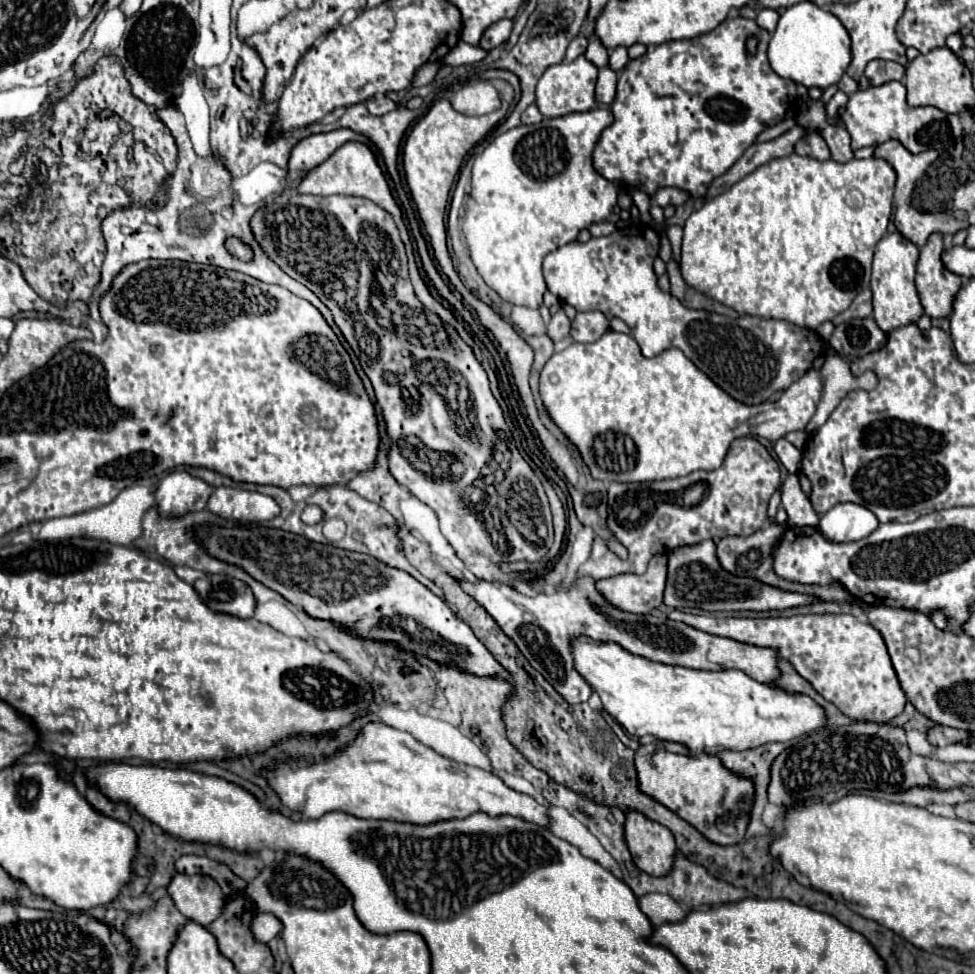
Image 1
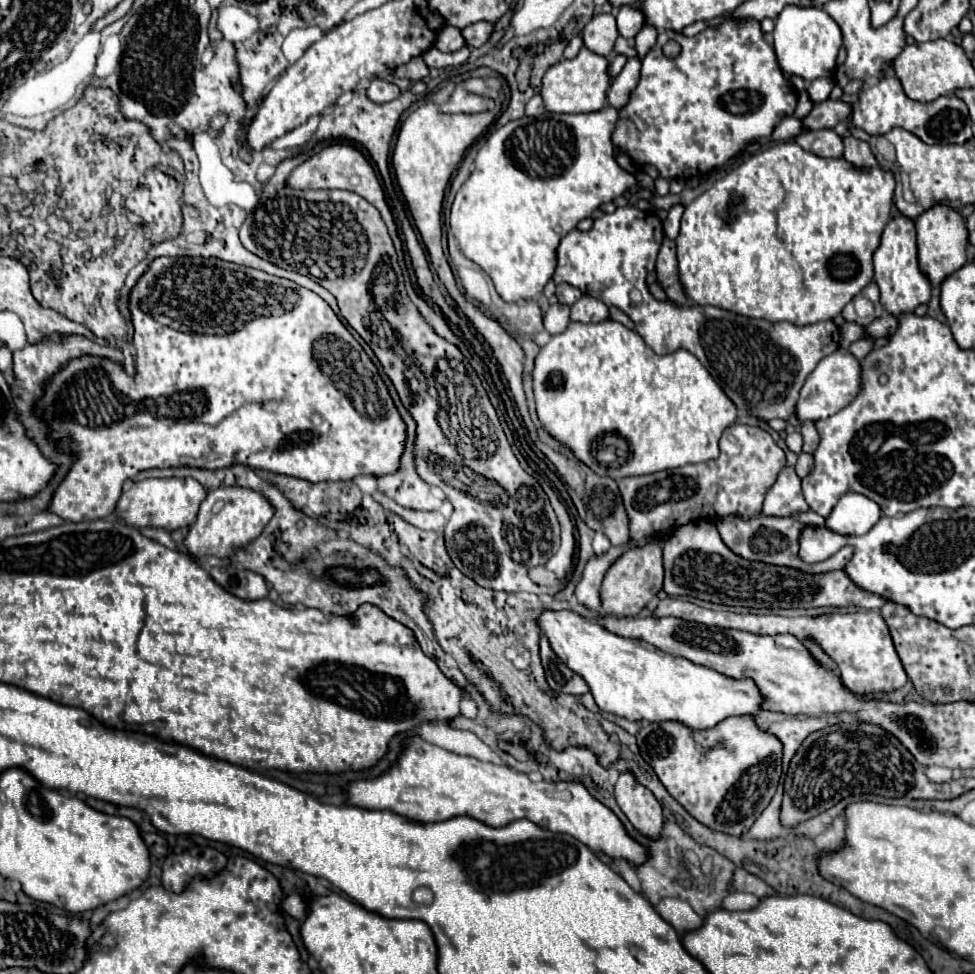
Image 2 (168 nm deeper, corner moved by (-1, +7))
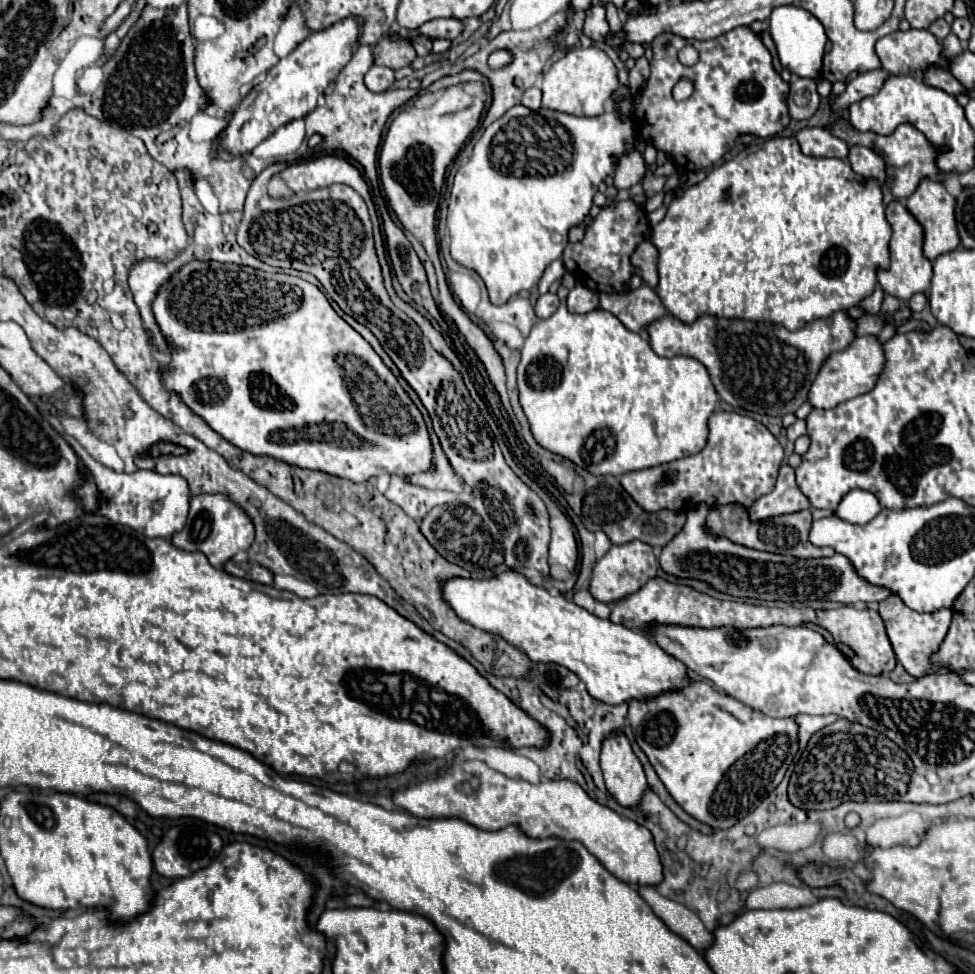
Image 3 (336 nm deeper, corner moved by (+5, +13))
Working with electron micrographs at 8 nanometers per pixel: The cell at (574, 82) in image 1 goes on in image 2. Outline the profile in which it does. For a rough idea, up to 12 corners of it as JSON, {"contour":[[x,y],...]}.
{"contour":[[585,46],[543,76],[549,112],[601,110],[609,60]]}

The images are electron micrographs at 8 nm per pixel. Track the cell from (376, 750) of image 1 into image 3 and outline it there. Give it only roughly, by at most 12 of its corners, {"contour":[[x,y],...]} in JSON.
{"contour":[[485,762],[397,792],[417,818],[579,840],[621,882],[657,886],[651,832],[569,780]]}

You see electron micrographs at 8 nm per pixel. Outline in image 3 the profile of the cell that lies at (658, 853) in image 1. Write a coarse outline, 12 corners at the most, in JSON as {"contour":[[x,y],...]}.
{"contour":[[623,732],[603,740],[601,770],[621,806],[647,788],[645,772]]}

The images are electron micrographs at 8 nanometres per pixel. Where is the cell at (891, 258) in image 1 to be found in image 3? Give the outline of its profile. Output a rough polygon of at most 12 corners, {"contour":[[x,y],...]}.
{"contour":[[901,200],[887,206],[891,268],[881,288],[907,302],[931,284],[923,226]]}

